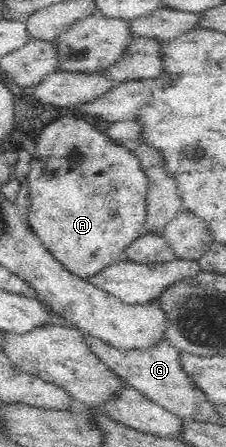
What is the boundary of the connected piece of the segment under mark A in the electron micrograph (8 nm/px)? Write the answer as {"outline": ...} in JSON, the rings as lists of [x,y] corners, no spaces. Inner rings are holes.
{"outline":[[[69,115],[65,119],[59,119],[51,125],[47,125],[41,133],[39,133],[39,141],[37,147],[31,153],[31,169],[29,171],[28,180],[31,185],[31,205],[28,207],[26,216],[27,224],[30,230],[41,240],[41,243],[47,248],[47,251],[66,269],[74,272],[75,275],[83,279],[90,279],[93,275],[101,273],[105,267],[112,266],[113,263],[118,263],[123,259],[124,251],[138,239],[144,232],[144,223],[146,222],[146,197],[148,193],[148,181],[145,172],[142,170],[137,157],[129,155],[125,149],[117,147],[111,143],[111,139],[105,137],[102,126],[89,125],[84,118],[75,115]]]}

